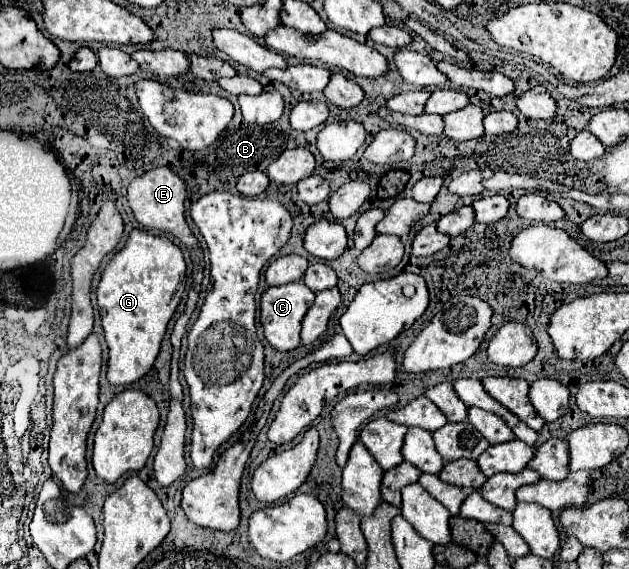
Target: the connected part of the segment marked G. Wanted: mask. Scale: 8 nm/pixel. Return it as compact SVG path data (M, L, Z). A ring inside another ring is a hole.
M134 229L128 243L102 271L96 291L106 333L108 353L108 381L118 387L132 385L142 379L154 365L168 321L184 293L186 263L178 245L166 237L156 237Z

